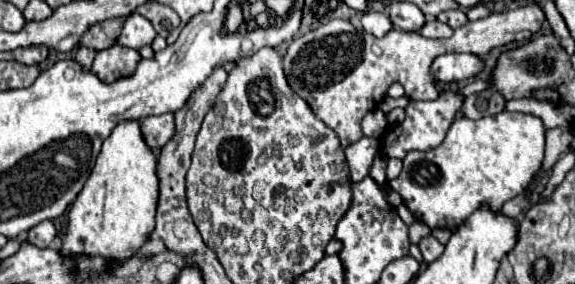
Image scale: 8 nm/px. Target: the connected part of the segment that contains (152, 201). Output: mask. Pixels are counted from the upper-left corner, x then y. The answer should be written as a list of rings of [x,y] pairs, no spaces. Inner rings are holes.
[[[137,121],[119,123],[113,129],[113,133],[105,139],[103,149],[95,161],[95,167],[83,191],[77,195],[77,199],[71,205],[69,225],[63,235],[61,253],[65,255],[103,255],[117,263],[123,263],[131,259],[133,255],[137,255],[137,251],[149,239],[149,233],[155,227],[155,209],[157,209],[157,197],[159,197],[159,179],[155,175],[155,165],[157,165],[157,159],[151,153],[151,149],[145,145],[143,135],[139,131],[139,123]]]

